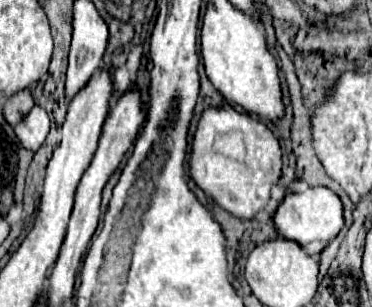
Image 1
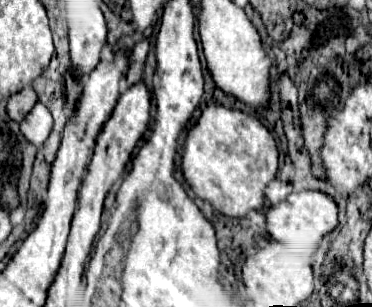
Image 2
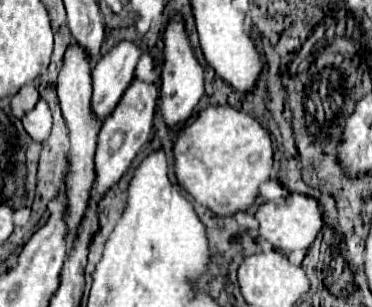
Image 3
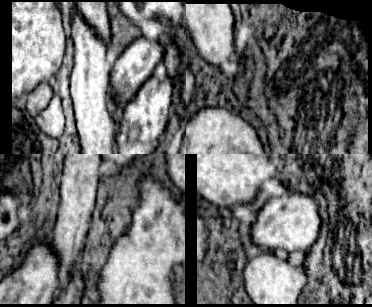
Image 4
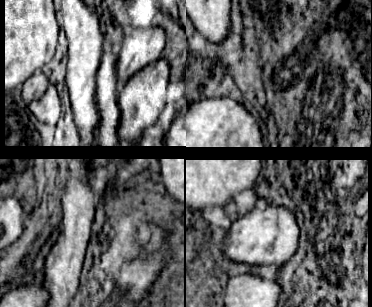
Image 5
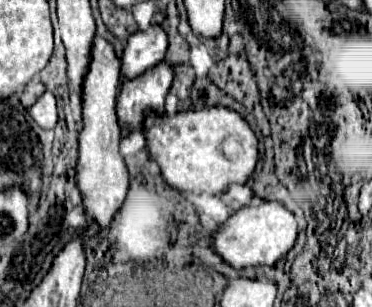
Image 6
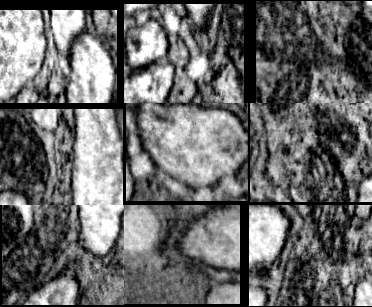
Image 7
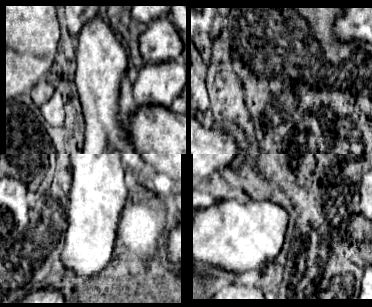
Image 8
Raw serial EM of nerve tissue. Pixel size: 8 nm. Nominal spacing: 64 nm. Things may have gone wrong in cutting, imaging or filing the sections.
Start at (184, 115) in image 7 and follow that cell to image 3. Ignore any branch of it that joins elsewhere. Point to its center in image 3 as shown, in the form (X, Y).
(223, 157)

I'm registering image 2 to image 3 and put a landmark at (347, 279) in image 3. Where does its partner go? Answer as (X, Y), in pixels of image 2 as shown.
(347, 279)

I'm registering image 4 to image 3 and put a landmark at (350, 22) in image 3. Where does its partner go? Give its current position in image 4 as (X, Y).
(345, 25)

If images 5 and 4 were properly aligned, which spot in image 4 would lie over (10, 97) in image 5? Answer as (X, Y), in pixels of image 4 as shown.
(17, 106)

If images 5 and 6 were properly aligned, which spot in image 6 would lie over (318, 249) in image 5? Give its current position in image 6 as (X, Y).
(322, 243)

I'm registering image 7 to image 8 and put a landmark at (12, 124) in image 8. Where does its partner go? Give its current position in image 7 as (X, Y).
(5, 125)

